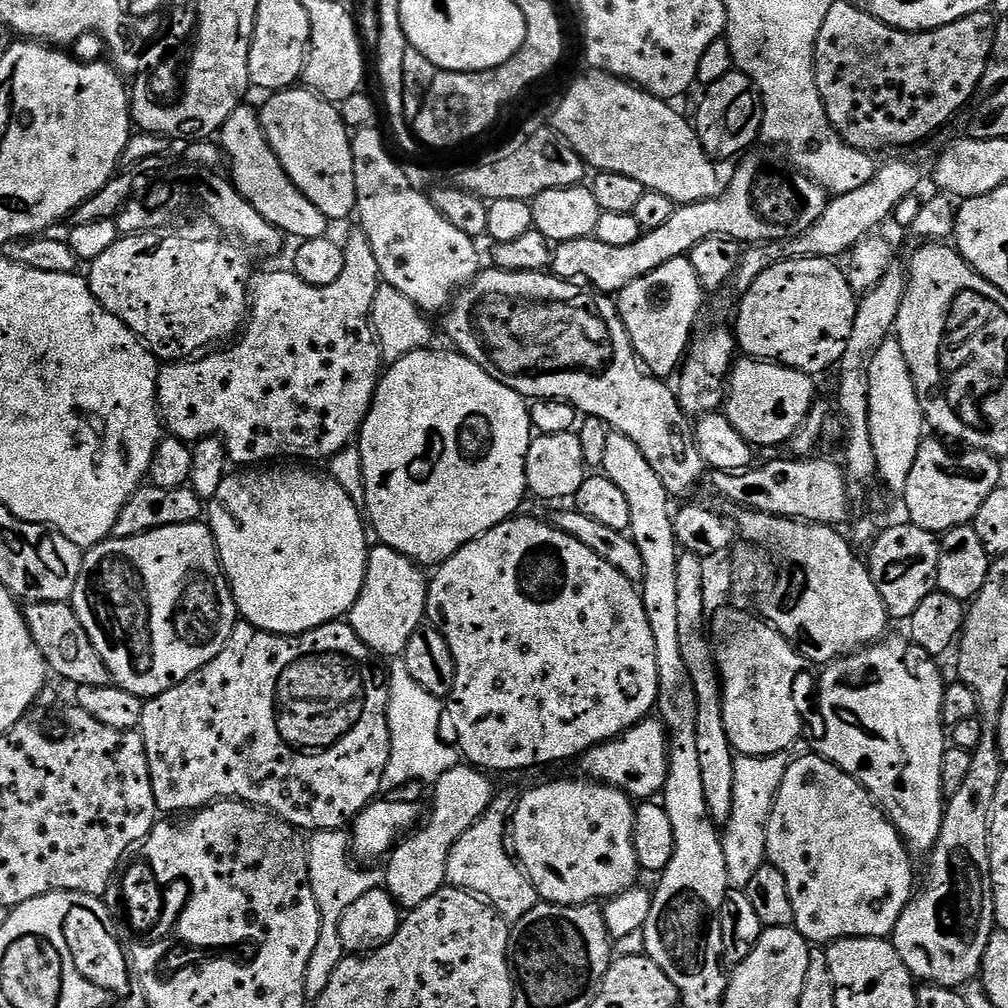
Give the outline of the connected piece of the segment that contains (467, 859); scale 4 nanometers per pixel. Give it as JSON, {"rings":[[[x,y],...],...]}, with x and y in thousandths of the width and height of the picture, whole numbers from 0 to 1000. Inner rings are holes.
{"rings":[[[493,789],[488,799],[482,804],[482,808],[478,808],[474,815],[470,815],[470,819],[466,819],[466,823],[462,823],[458,831],[454,831],[454,835],[450,835],[450,839],[444,842],[444,862],[442,863],[442,874],[447,880],[469,885],[477,893],[484,894],[491,901],[492,906],[505,915],[511,915],[522,907],[526,907],[526,903],[530,903],[530,899],[534,896],[532,880],[524,874],[523,867],[510,852],[502,836],[502,818],[505,816],[509,802],[509,791]]]}

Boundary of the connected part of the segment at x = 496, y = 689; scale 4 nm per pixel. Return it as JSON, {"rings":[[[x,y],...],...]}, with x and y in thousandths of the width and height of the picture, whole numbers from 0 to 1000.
{"rings":[[[513,510],[499,516],[482,530],[470,534],[458,546],[444,554],[441,560],[428,568],[425,581],[424,618],[435,624],[450,649],[452,672],[450,685],[442,698],[442,710],[448,713],[452,725],[451,737],[465,759],[488,766],[516,766],[519,762],[536,762],[539,758],[552,758],[555,754],[567,754],[579,749],[586,742],[600,738],[617,729],[630,718],[648,709],[655,692],[653,681],[653,653],[649,649],[649,628],[645,626],[645,613],[641,613],[641,601],[635,592],[635,583],[621,574],[605,558],[597,558],[585,542],[577,542],[573,534],[565,534],[551,519],[531,516],[528,512]]]}

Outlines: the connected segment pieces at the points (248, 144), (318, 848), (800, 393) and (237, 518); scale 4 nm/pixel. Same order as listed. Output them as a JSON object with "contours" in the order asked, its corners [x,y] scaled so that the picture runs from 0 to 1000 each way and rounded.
{"contours":[[[[246,106],[234,107],[232,113],[224,117],[216,132],[216,143],[224,156],[224,163],[226,159],[230,166],[228,178],[235,190],[244,196],[244,200],[248,200],[248,204],[252,204],[252,208],[256,208],[256,212],[260,212],[260,216],[264,216],[264,220],[268,220],[268,224],[281,230],[283,235],[290,237],[291,234],[294,240],[301,240],[325,234],[326,218],[321,215],[319,208],[315,208],[315,204],[312,204],[312,200],[308,200],[308,196],[304,196],[304,192],[300,192],[300,188],[296,188],[296,185],[292,185],[276,153],[272,153],[262,136],[257,110],[253,106]]],[[[344,824],[311,825],[304,837],[306,843],[306,862],[308,863],[308,879],[312,883],[312,891],[317,904],[317,922],[315,923],[315,938],[312,938],[312,946],[308,946],[308,958],[304,958],[304,974],[302,987],[312,994],[323,982],[327,970],[334,958],[341,953],[343,947],[339,938],[339,927],[335,927],[335,919],[339,915],[339,907],[359,887],[380,878],[380,866],[365,863],[363,859],[355,860],[347,844],[347,829]]],[[[731,360],[720,377],[722,418],[747,442],[781,441],[794,425],[794,418],[802,414],[804,402],[811,396],[809,387],[802,385],[803,370],[788,369],[778,361],[738,360],[742,361]]],[[[250,462],[245,466],[234,466],[234,469],[223,471],[220,482],[216,482],[216,490],[205,497],[204,516],[208,521],[214,545],[218,548],[218,561],[222,563],[222,570],[226,573],[226,579],[230,582],[230,592],[234,594],[237,610],[245,618],[257,623],[260,627],[272,627],[275,631],[295,631],[297,627],[307,627],[320,619],[328,619],[344,612],[345,607],[355,597],[355,589],[359,589],[359,581],[363,573],[363,562],[367,539],[367,528],[363,523],[362,513],[359,511],[358,501],[353,500],[339,482],[328,470],[321,472],[317,468],[309,468],[309,463],[294,462],[298,464],[270,464],[274,462]]]]}

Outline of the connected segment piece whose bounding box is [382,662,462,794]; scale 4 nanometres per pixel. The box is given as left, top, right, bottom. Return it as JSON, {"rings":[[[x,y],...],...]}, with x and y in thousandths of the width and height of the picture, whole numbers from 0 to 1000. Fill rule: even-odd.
{"rings":[[[399,657],[387,663],[385,667],[385,723],[387,724],[387,756],[383,756],[383,768],[379,768],[379,783],[382,787],[393,788],[396,782],[409,778],[412,774],[432,776],[446,763],[457,757],[458,750],[447,737],[440,738],[437,731],[437,710],[438,714],[438,698],[431,688],[419,685],[411,673],[407,673],[407,665]]]}

